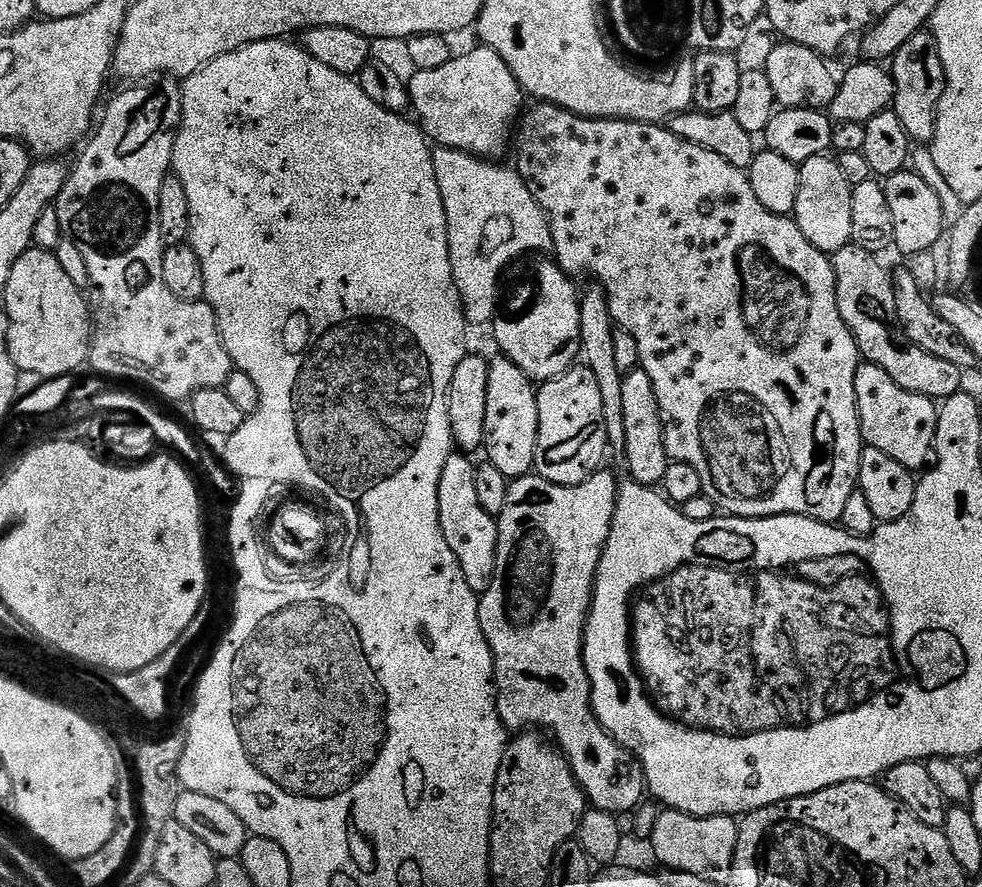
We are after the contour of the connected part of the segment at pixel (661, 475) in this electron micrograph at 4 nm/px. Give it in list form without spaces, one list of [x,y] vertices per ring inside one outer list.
[[[643,370],[629,372],[622,382],[622,422],[626,422],[626,438],[622,455],[628,459],[628,473],[637,484],[647,488],[663,485],[669,466],[668,451],[664,445],[664,423],[660,417],[654,382]]]

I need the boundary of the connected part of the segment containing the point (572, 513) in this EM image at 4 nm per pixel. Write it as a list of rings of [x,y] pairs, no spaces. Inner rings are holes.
[[[597,470],[588,480],[583,480],[574,486],[562,486],[549,480],[543,480],[541,476],[529,474],[520,476],[511,481],[506,494],[506,506],[502,506],[502,514],[496,521],[498,530],[498,550],[496,551],[496,569],[490,586],[479,597],[480,601],[480,625],[484,631],[486,642],[492,651],[494,666],[496,667],[496,709],[500,720],[509,730],[543,730],[554,741],[557,748],[564,753],[568,760],[570,770],[574,778],[579,782],[580,788],[588,798],[588,803],[593,809],[602,812],[619,814],[632,812],[639,809],[646,796],[644,782],[644,768],[640,761],[623,748],[609,732],[605,732],[592,709],[592,691],[590,690],[590,678],[586,674],[584,665],[584,627],[588,621],[588,612],[592,608],[592,587],[596,585],[596,571],[598,562],[604,553],[606,542],[610,538],[610,530],[616,513],[616,497],[618,495],[618,480],[615,480],[605,470]]]

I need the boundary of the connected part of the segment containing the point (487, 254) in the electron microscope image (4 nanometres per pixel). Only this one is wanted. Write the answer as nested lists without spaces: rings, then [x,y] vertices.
[[[441,147],[433,151],[432,161],[438,190],[442,194],[442,206],[446,210],[452,277],[462,298],[464,316],[468,319],[469,325],[491,325],[498,312],[496,299],[500,296],[500,271],[504,267],[507,269],[517,258],[540,254],[551,249],[552,227],[536,199],[530,194],[528,184],[515,167],[503,168],[500,162],[489,162],[479,156],[473,156],[471,152]]]

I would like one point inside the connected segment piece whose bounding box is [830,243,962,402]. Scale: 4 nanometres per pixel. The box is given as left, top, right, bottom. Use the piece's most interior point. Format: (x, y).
(864, 289)

